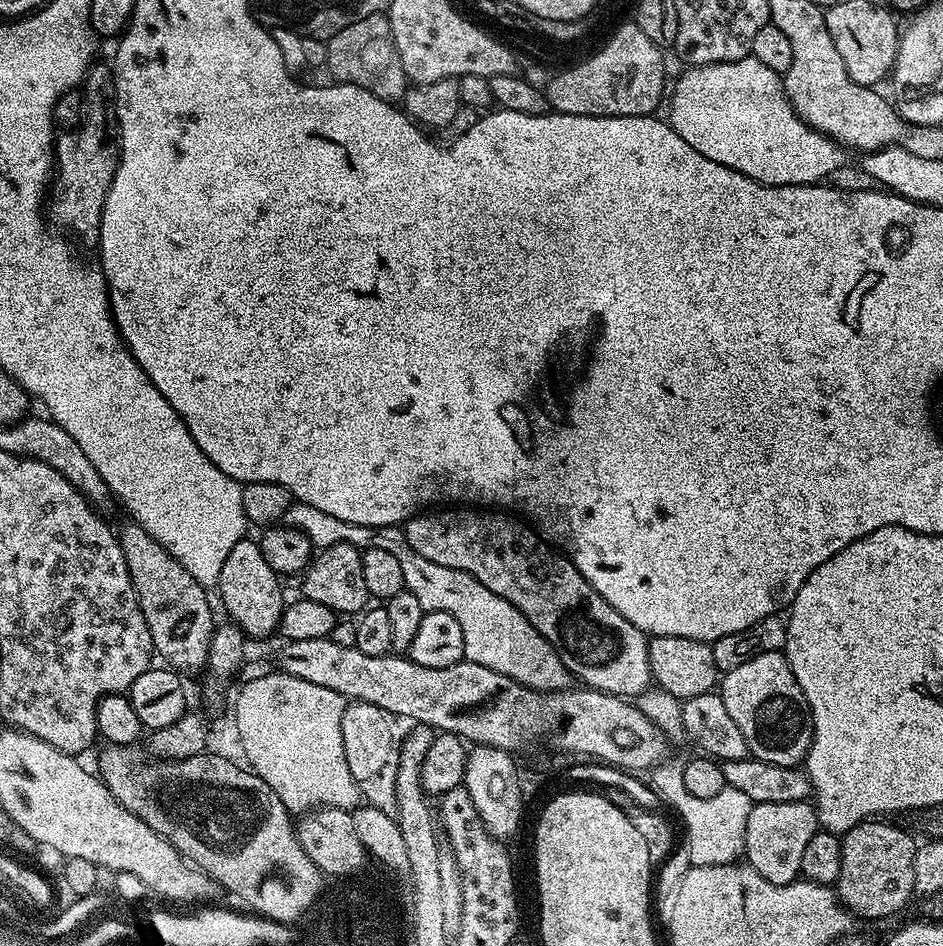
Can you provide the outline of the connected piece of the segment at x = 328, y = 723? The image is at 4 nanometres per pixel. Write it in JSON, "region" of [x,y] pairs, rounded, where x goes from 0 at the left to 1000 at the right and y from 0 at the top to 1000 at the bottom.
{"region":[[[290,708],[284,716],[270,718],[269,721],[261,721],[255,727],[256,732],[250,736],[250,778],[255,781],[255,791],[259,794],[262,811],[270,816],[291,839],[305,853],[306,859],[321,860],[332,854],[368,854],[376,855],[376,850],[383,849],[384,842],[375,822],[371,818],[371,810],[367,810],[367,793],[363,789],[363,755],[365,754],[366,739],[354,729],[346,729],[346,725],[333,725],[333,721],[320,721],[320,717],[304,715],[296,708]]]}

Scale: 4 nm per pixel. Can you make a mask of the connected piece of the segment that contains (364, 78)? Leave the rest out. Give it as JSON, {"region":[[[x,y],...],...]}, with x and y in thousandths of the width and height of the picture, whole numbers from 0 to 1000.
{"region":[[[398,13],[388,19],[380,19],[380,23],[367,27],[367,32],[358,32],[358,36],[351,38],[346,45],[346,76],[352,79],[349,81],[355,88],[392,95],[392,99],[413,108],[427,107],[435,86],[426,74],[426,61],[422,61],[422,49],[418,49],[418,36],[408,14]]]}

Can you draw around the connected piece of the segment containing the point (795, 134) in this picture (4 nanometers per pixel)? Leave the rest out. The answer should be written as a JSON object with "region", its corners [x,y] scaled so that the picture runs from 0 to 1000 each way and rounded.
{"region":[[[795,58],[783,66],[743,68],[725,75],[730,76],[723,77],[721,86],[710,93],[710,130],[723,150],[736,154],[753,171],[766,171],[766,175],[774,175],[774,180],[783,180],[783,184],[817,197],[869,195],[894,175],[896,158],[846,125],[831,99],[828,77],[815,74],[804,61]]]}

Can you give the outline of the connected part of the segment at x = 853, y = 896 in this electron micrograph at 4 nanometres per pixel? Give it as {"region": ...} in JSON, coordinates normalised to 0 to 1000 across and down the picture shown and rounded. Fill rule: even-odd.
{"region":[[[922,865],[891,884],[893,920],[889,920],[884,942],[908,970],[937,973],[969,947],[972,889],[967,889],[961,876],[937,869],[933,865]]]}

